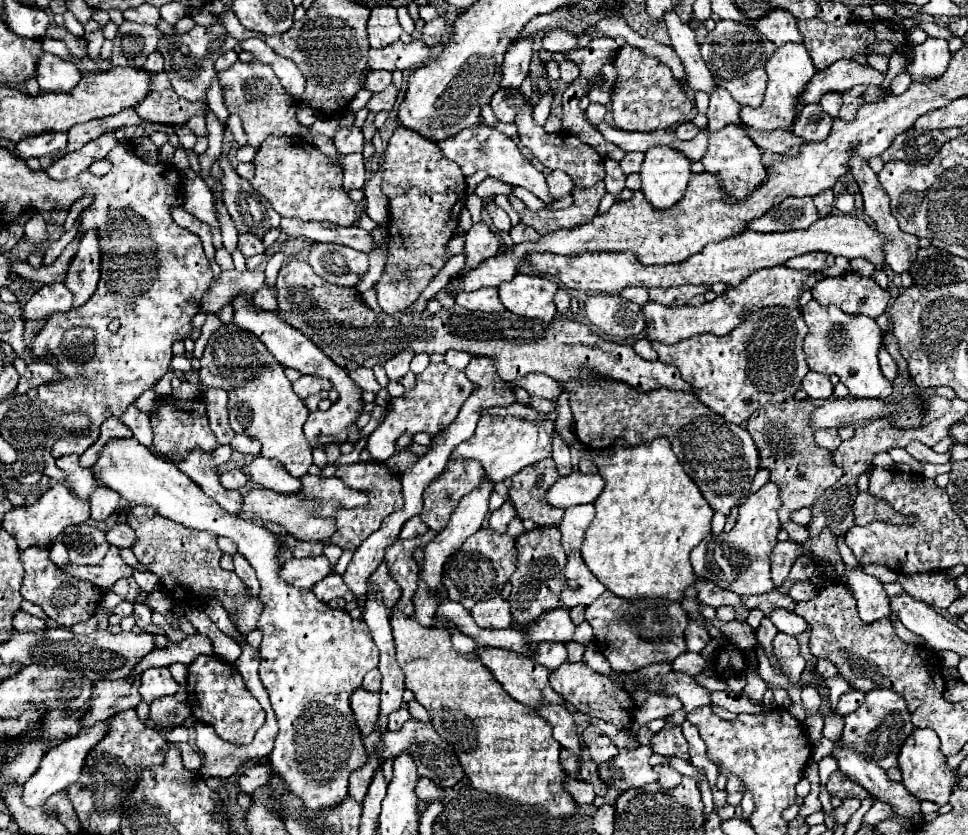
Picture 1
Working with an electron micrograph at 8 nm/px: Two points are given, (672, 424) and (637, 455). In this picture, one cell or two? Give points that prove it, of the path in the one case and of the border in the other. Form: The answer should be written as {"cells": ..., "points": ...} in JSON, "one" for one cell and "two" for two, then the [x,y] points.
{"cells":"two","points":[[630,445],[650,443],[660,436],[666,436],[672,443],[674,454],[678,457],[686,474],[694,480],[706,501]]}

